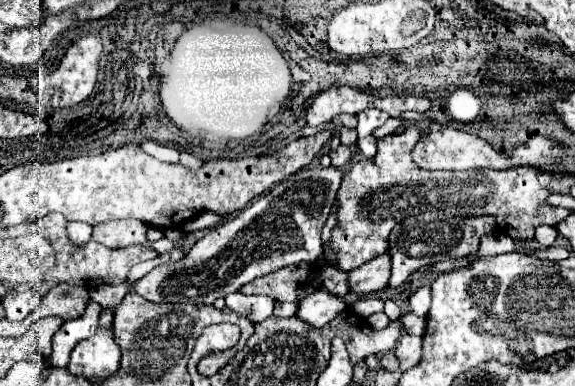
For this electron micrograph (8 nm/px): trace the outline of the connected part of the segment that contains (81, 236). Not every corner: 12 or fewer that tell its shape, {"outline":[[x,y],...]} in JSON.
{"outline":[[69,223],[69,233],[73,243],[91,239],[91,225]]}

